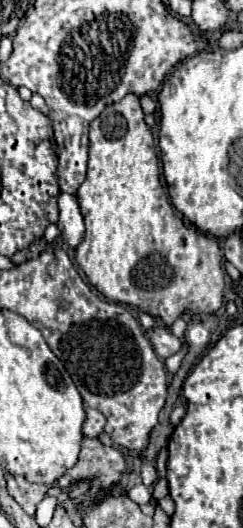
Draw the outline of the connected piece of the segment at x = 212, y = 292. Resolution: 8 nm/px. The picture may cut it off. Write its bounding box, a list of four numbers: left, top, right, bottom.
[76,94,225,326]

